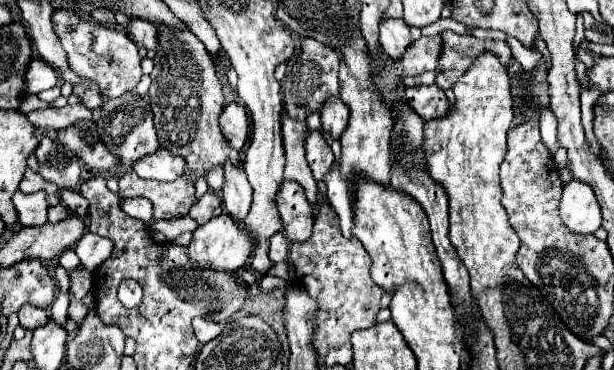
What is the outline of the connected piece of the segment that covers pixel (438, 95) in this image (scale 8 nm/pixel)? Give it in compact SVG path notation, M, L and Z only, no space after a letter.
M421 85L421 87L407 87L405 89L405 99L413 107L417 115L421 115L423 121L439 119L447 113L449 101L445 97L445 91L437 85Z

